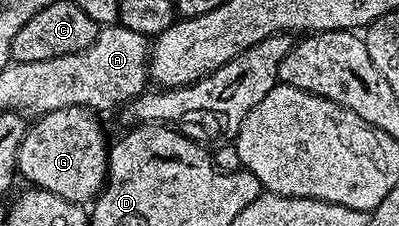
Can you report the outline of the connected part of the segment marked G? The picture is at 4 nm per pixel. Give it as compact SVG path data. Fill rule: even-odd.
M64 107L40 116L37 123L26 130L17 154L17 171L26 179L26 184L50 191L72 203L88 204L101 194L101 188L107 182L109 169L109 147L105 143L105 131L90 108Z

